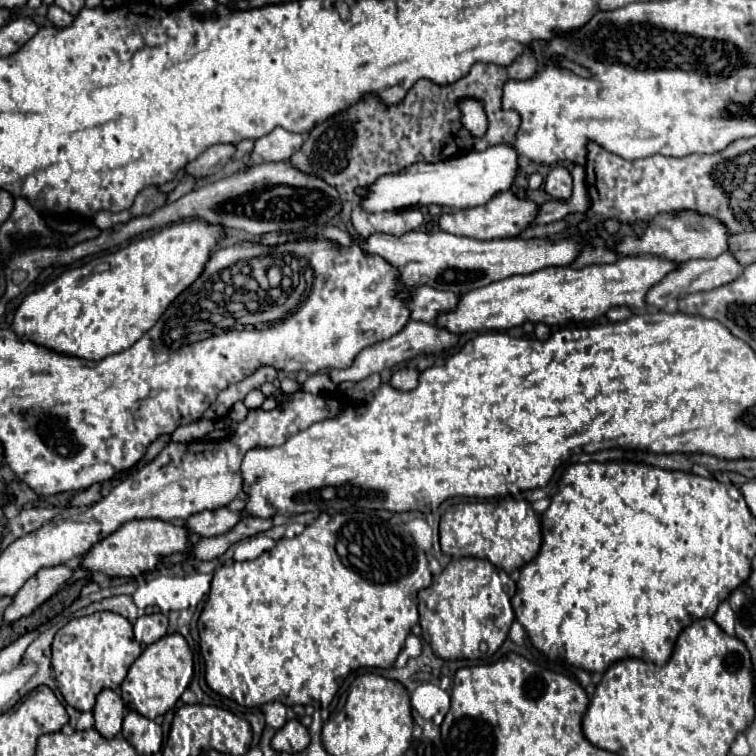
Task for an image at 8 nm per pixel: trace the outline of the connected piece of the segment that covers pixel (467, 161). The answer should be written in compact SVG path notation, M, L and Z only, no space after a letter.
M493 145L485 151L473 151L463 157L441 161L433 165L417 163L401 173L379 177L369 191L357 189L357 193L367 195L363 199L363 207L369 211L399 211L409 207L429 207L441 205L451 209L465 209L485 205L497 193L511 189L517 173L519 173L519 155L511 145Z

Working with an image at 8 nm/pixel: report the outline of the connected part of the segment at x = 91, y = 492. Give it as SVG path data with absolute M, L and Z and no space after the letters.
M91 485L89 489L77 493L77 495L71 499L71 505L73 505L73 507L79 507L79 505L89 505L89 503L97 501L97 499L101 497L101 495L99 495L99 487L101 487L101 485Z

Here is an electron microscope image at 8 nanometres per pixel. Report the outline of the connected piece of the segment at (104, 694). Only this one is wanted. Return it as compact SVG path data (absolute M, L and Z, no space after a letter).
M111 689L101 691L97 695L97 705L93 709L93 715L95 715L95 729L107 739L115 737L121 731L121 723L125 715L123 699Z

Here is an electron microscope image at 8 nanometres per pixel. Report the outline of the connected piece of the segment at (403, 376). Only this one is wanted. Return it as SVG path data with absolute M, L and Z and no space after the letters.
M397 369L389 383L399 391L413 391L419 385L419 371L417 369Z

